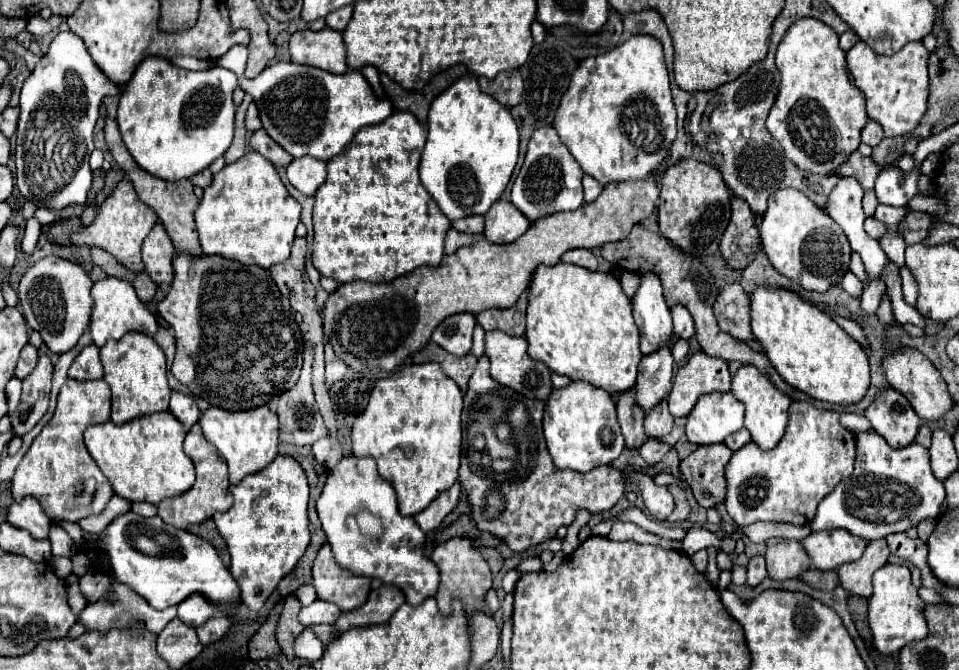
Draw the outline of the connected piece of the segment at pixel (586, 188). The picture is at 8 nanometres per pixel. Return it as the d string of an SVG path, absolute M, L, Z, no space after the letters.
M585 176L583 178L583 192L585 192L585 202L593 202L599 194L601 194L601 190L603 190L603 186L595 180L595 178L591 178L591 176Z

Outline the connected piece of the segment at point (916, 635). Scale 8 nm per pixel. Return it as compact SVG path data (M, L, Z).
M885 564L873 574L873 594L869 598L869 626L873 632L875 648L881 654L895 654L911 640L921 640L927 634L927 622L923 614L925 602L919 598L917 588L911 584L911 572L907 566Z

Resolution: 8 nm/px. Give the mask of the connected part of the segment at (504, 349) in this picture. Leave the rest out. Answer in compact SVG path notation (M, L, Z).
M487 332L485 354L489 356L489 362L491 362L489 374L499 384L503 384L503 386L507 386L507 388L531 398L531 400L547 400L549 394L553 392L551 370L541 362L533 362L529 358L529 354L525 352L525 348L521 346L521 340L525 340L525 338L507 336L503 332Z

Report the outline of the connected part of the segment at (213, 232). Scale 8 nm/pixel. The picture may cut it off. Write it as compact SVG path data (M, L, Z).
M247 152L243 158L239 158L233 164L227 164L221 172L213 176L213 182L205 188L201 204L195 212L195 224L205 254L209 256L219 254L231 260L239 260L243 264L257 264L269 268L289 258L291 244L295 238L295 228L299 224L299 214L301 214L301 204L287 192L275 166L265 156L257 152Z

